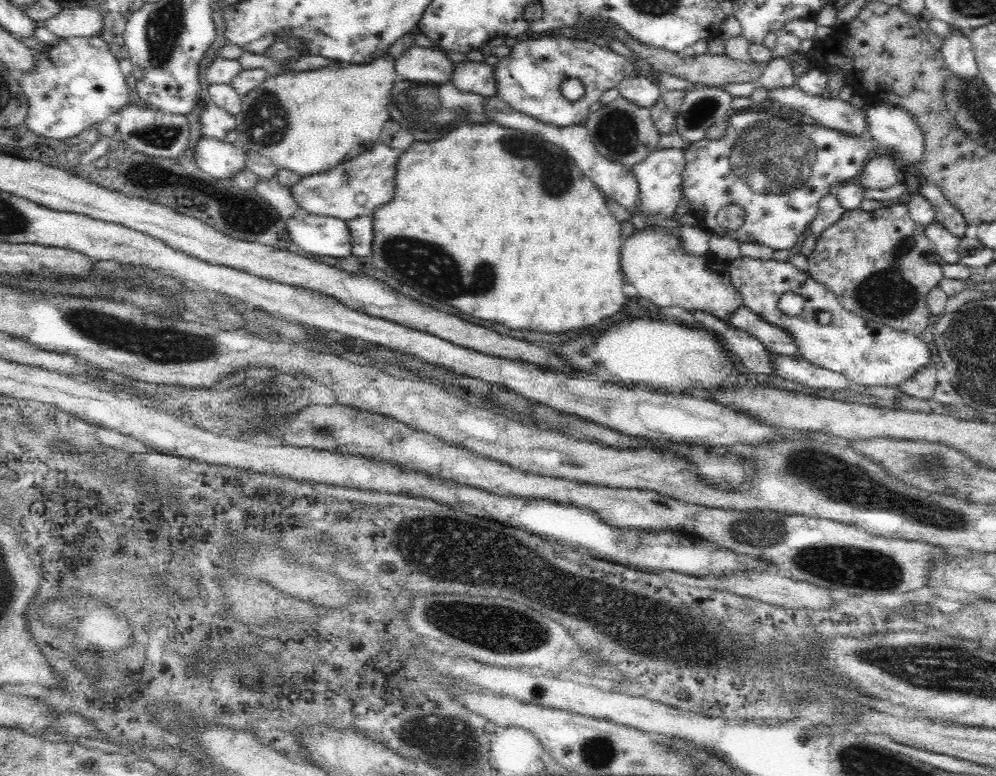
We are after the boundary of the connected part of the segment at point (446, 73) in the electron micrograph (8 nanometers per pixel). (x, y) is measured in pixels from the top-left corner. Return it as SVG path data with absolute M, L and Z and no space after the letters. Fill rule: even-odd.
M412 46L394 64L398 80L452 84L454 62L442 50Z

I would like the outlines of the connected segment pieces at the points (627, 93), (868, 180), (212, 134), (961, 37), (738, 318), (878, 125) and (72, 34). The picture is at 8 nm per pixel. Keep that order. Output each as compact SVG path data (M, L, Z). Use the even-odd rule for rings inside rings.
M644 74L626 76L620 82L620 98L624 98L626 102L632 102L636 106L652 108L660 96L662 96L662 90L658 90L654 86L654 82L650 78L646 78Z
M876 156L872 158L866 168L862 170L862 174L858 174L856 182L864 188L872 188L872 190L884 190L884 188L892 188L894 184L900 182L900 170L894 166L894 160L890 156Z
M208 102L200 114L200 126L204 138L214 138L226 144L238 144L238 124L232 114L218 108L214 102Z
M950 30L950 36L942 44L942 54L946 58L946 66L954 76L968 80L980 74L970 38L960 30Z
M740 306L728 320L734 328L744 330L748 334L752 334L754 338L758 338L766 350L770 354L780 354L780 356L790 356L790 358L802 358L802 354L798 352L796 342L792 340L792 336L778 326L772 326L770 322L762 320L756 312L752 312L746 306Z
M868 102L864 112L868 122L866 134L874 138L884 152L894 152L894 156L900 154L906 166L918 166L926 152L926 138L914 116L906 112L906 108L886 102Z
M66 8L60 10L54 18L48 18L44 26L62 40L96 38L102 32L104 20L96 8Z

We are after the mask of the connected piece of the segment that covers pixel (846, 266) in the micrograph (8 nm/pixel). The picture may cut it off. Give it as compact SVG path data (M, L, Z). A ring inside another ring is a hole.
M894 204L874 212L852 210L842 214L842 218L826 228L814 244L814 250L808 256L808 274L832 290L846 310L864 318L866 322L878 322L882 326L892 326L900 332L920 336L932 320L928 294L944 278L944 262L938 262L934 242L926 238L924 228L912 218L908 206Z

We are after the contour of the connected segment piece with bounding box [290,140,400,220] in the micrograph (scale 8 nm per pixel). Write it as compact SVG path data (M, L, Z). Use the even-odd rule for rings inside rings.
M380 140L378 144L372 146L372 150L344 164L338 164L334 170L300 178L300 182L294 184L290 192L306 214L330 216L330 218L340 218L340 220L372 216L378 206L384 206L394 196L398 158L400 158L400 150L394 150Z

